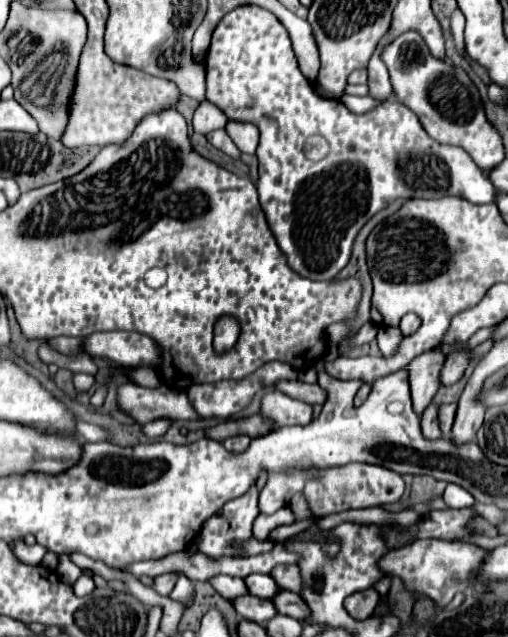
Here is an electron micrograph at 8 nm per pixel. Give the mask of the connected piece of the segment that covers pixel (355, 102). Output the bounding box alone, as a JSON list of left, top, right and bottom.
[341,95,383,113]

